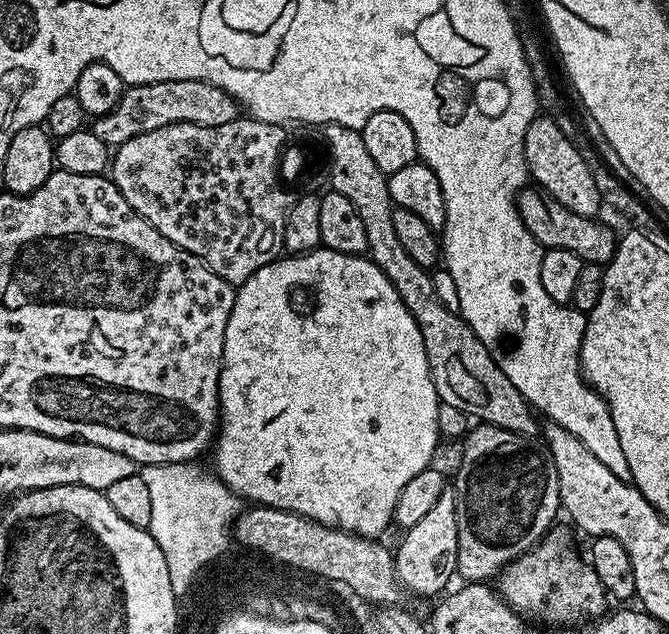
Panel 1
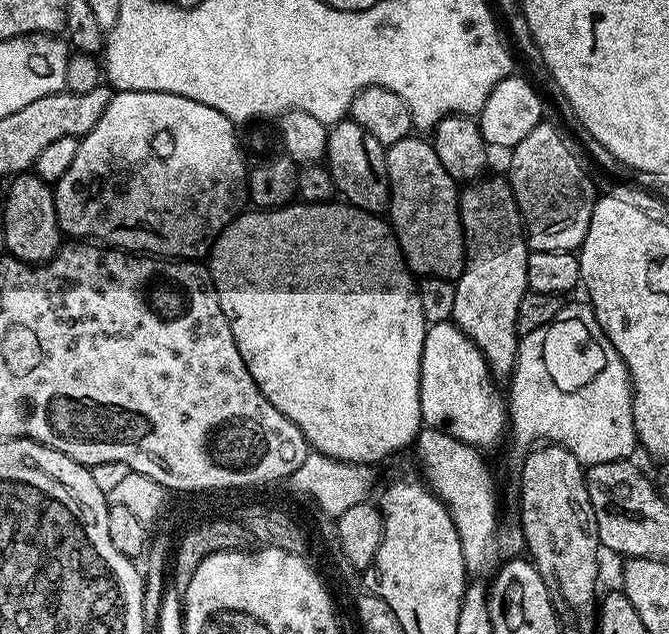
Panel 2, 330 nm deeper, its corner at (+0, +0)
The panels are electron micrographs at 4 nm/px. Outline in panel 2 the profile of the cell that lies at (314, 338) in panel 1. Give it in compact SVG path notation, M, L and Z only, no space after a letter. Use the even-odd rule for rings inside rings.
M293 202L285 204L283 208L241 211L224 227L220 237L212 245L210 271L220 305L230 322L238 354L242 354L242 362L246 362L250 378L254 378L258 390L262 390L270 406L282 410L282 414L286 414L286 418L290 418L290 422L294 422L294 426L302 430L309 445L323 456L344 460L347 464L375 465L376 460L384 460L387 456L402 451L407 444L409 447L420 435L420 363L426 325L422 306L418 303L417 281L404 263L400 243L391 227L385 221L383 224L379 215L353 208L347 202L336 203Z

